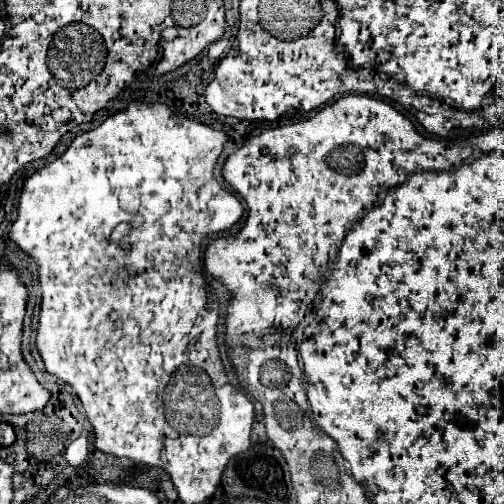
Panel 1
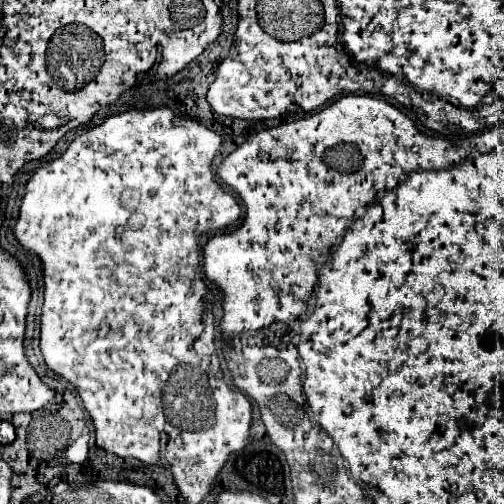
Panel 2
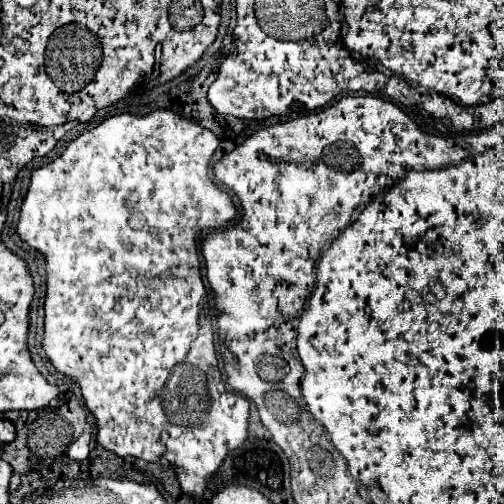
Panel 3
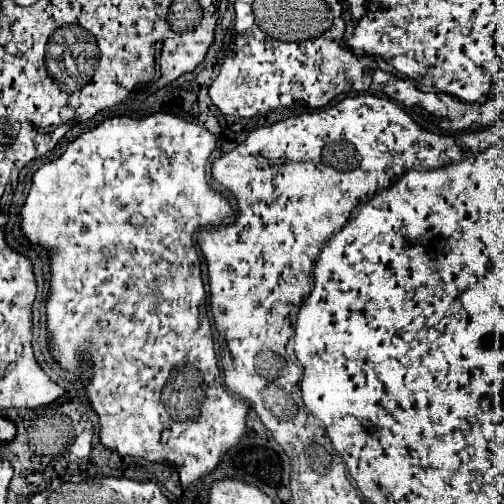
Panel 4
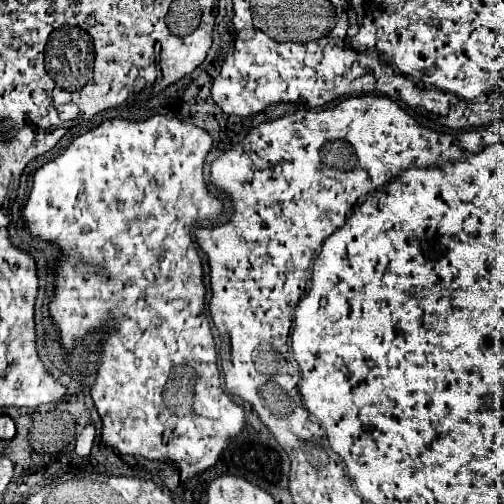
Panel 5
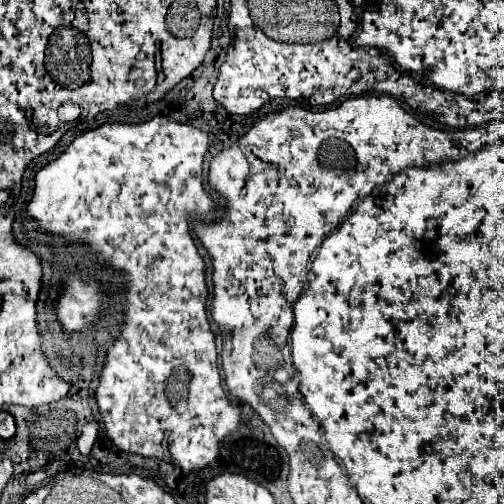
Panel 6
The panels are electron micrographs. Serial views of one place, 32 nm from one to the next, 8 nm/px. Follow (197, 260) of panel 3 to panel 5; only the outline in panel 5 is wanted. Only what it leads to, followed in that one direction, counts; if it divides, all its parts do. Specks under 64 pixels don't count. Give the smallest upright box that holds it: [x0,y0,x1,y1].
[24,114,244,480]

